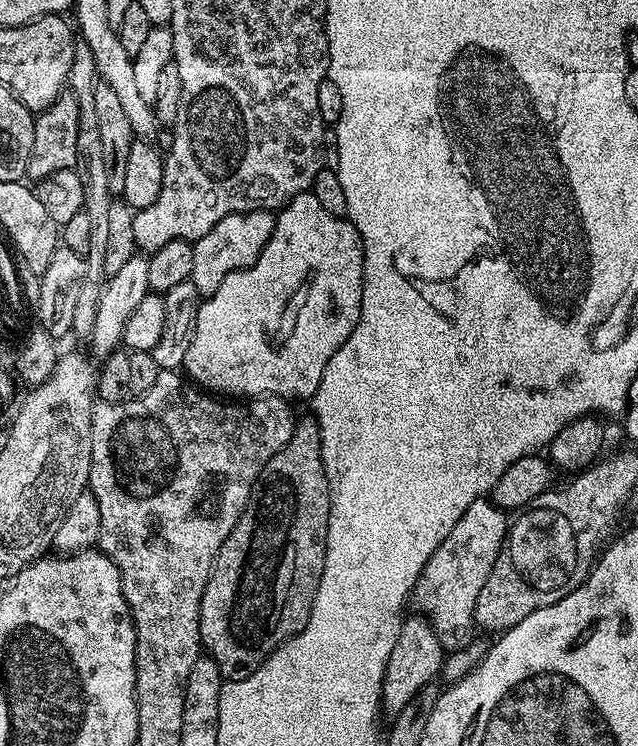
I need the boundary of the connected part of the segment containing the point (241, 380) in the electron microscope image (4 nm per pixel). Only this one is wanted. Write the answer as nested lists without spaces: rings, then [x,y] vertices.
[[[311,191],[300,192],[279,209],[272,236],[266,242],[259,258],[249,268],[243,268],[234,274],[228,274],[226,278],[222,278],[222,286],[218,286],[218,290],[214,290],[214,294],[203,301],[204,305],[200,309],[198,307],[195,309],[194,327],[190,333],[186,358],[182,365],[183,371],[201,389],[212,394],[223,394],[228,398],[255,398],[269,395],[282,396],[289,402],[304,399],[307,401],[316,395],[318,386],[322,382],[322,374],[326,370],[330,358],[334,358],[334,354],[346,342],[346,338],[350,338],[354,326],[360,324],[363,289],[364,244],[360,241],[360,232],[356,225],[345,217],[330,214],[330,210],[325,210],[318,203],[318,198],[312,196]]]

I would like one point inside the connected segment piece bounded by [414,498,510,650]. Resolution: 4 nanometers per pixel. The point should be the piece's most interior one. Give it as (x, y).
(455, 576)

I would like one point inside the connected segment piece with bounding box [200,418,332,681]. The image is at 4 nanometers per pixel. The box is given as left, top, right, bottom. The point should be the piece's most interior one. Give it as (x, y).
(260, 591)

